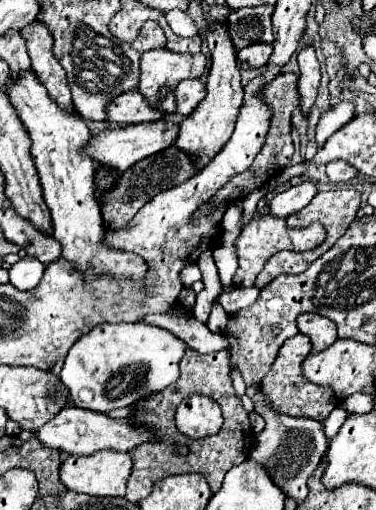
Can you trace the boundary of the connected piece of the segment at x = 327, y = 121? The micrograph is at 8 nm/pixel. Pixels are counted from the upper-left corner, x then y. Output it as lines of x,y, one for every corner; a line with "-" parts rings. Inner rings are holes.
343,101
335,107
331,107
329,111
325,111
319,119
319,125
316,126
315,140
318,149
321,149
329,139
329,133
335,133
337,129
341,129
343,125
347,125
353,119
353,103

